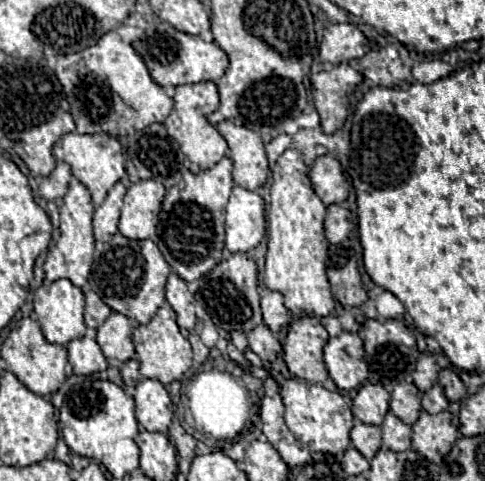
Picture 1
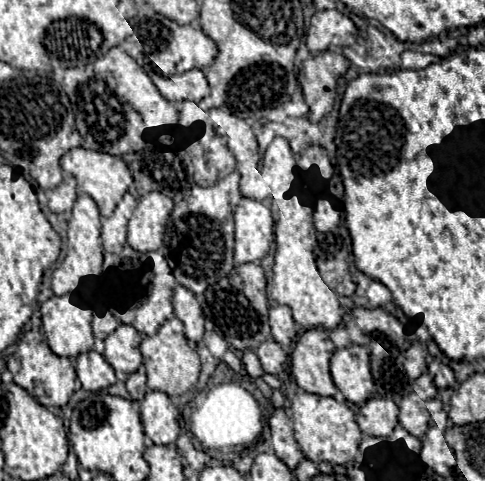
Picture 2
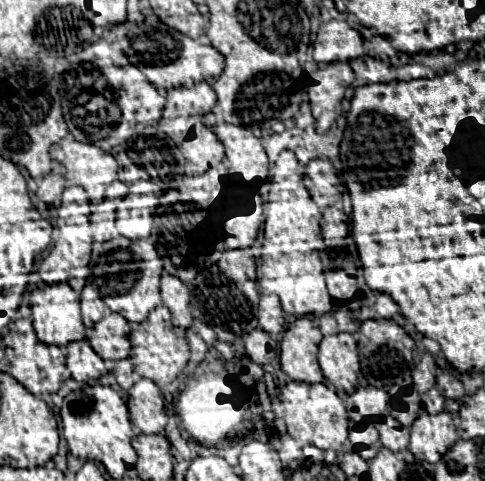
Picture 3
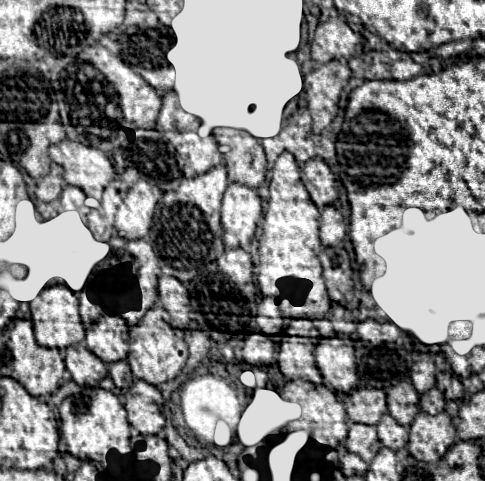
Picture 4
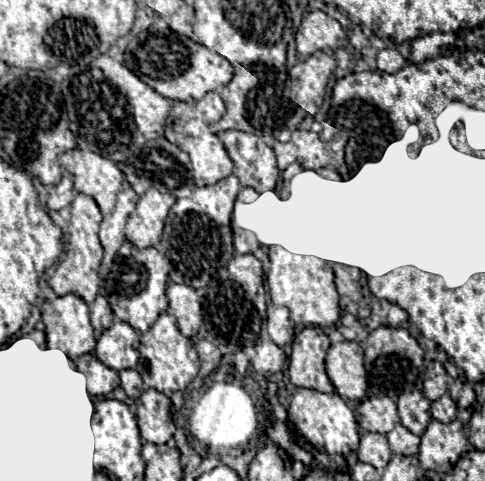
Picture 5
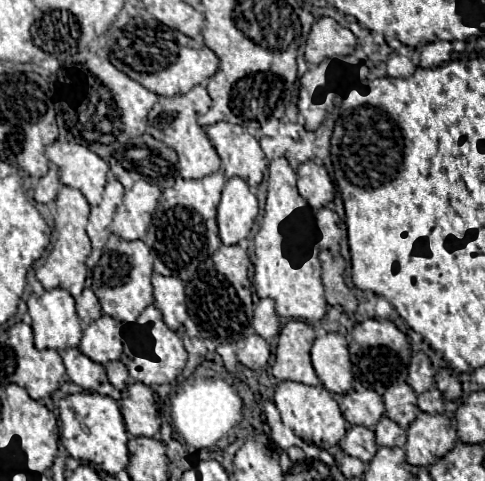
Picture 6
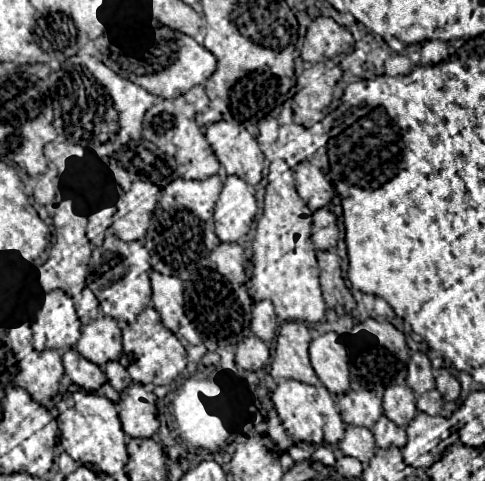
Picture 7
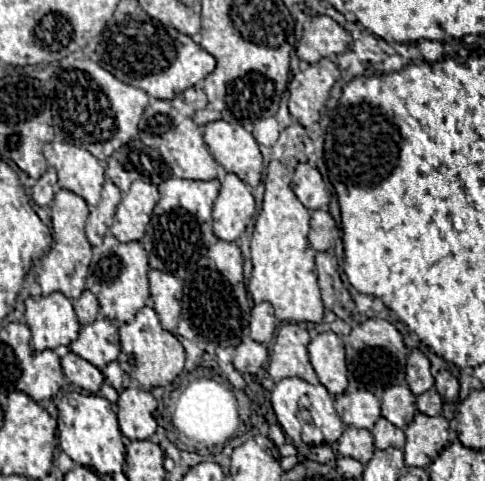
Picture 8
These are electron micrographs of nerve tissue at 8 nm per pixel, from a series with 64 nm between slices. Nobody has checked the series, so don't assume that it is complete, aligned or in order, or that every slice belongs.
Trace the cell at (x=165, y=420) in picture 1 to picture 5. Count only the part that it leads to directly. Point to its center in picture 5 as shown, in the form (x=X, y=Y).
(x=152, y=409)

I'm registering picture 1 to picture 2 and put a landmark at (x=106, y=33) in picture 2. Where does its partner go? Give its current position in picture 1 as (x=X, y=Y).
(x=97, y=21)

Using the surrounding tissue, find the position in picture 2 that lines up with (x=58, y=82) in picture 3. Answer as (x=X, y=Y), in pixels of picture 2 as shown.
(x=67, y=94)

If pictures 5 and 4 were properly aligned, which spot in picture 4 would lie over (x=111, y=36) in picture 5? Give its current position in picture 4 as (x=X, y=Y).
(x=99, y=28)

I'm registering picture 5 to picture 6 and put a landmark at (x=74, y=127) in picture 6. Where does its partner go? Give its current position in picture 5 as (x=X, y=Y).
(x=86, y=135)

